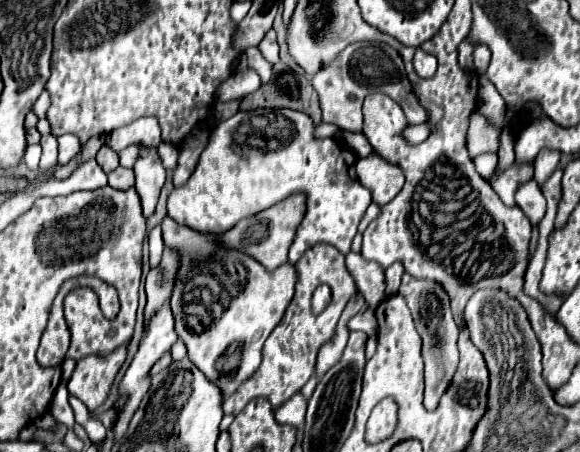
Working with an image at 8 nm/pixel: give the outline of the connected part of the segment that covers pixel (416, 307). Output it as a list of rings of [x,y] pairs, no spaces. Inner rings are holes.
[[[404,273],[398,293],[404,295],[404,299],[406,299],[410,311],[412,311],[412,317],[416,321],[418,333],[422,335],[422,341],[424,341],[424,345],[422,345],[425,381],[423,405],[426,410],[434,411],[440,403],[440,397],[446,393],[446,387],[448,387],[450,379],[454,377],[454,371],[456,371],[456,365],[458,365],[460,327],[452,319],[450,299],[438,283],[422,281],[422,279],[416,279],[416,277]]]

